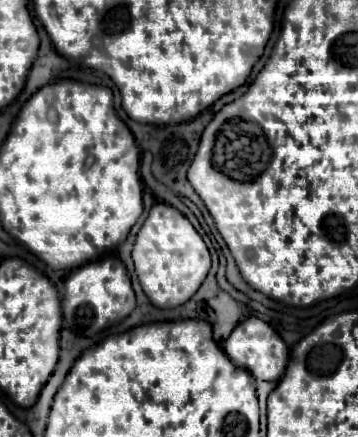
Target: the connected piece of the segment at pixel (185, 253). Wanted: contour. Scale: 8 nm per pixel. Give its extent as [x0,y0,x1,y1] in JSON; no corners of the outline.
[133,202,211,308]

